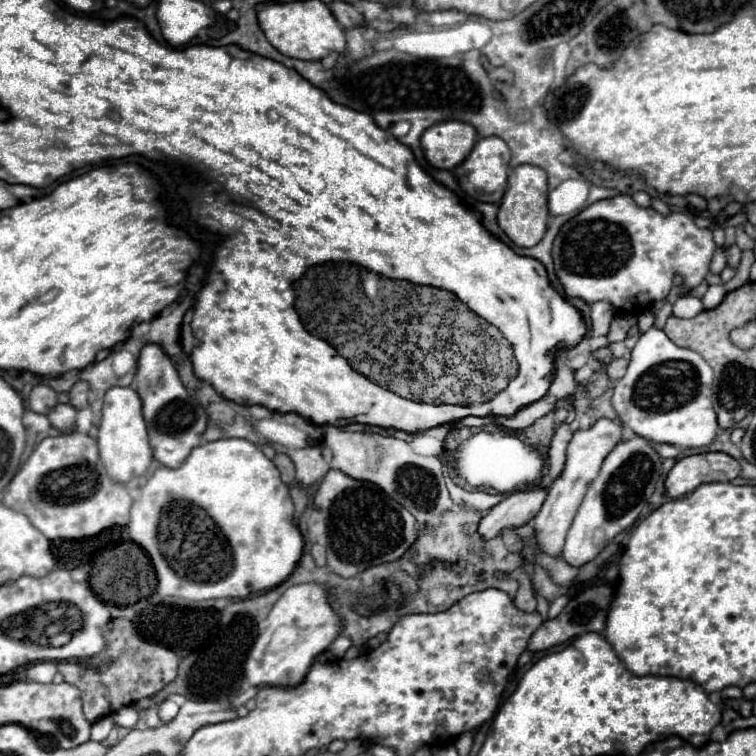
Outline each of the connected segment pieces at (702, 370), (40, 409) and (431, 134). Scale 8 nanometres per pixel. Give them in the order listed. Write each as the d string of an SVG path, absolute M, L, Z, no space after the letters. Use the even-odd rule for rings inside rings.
M652 327L632 349L628 371L614 387L612 405L618 419L636 435L676 447L704 447L720 429L712 407L712 379L712 367L696 351L674 345L664 329Z
M44 383L36 385L36 387L30 391L28 405L30 405L30 409L36 411L36 413L48 413L50 407L54 407L56 403L58 403L58 393L56 393L52 387L44 385Z
M444 121L426 129L422 135L424 155L438 169L452 169L476 143L476 129L464 121Z

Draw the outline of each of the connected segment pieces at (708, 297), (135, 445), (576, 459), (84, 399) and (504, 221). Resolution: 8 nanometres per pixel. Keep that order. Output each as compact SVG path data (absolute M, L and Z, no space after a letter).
M710 285L704 299L702 299L704 309L714 309L724 295L726 295L726 289L720 289L720 285Z
M112 387L104 397L102 423L98 431L100 459L112 479L128 483L132 477L140 477L152 463L152 447L148 443L148 431L142 417L142 399L132 387Z
M606 417L592 423L588 429L582 429L582 431L574 433L572 441L568 443L568 451L566 451L566 467L564 467L562 475L556 479L556 483L548 489L546 501L544 501L542 509L538 511L538 515L534 517L534 531L536 531L536 539L542 547L542 551L550 551L550 555L560 555L562 553L566 531L570 529L570 523L576 515L576 509L580 507L580 503L584 499L586 487L598 475L604 457L622 439L622 433L624 433L622 423L606 419Z
M78 381L72 389L70 389L70 405L76 409L82 409L88 405L88 383L86 381Z
M518 165L508 175L508 189L500 201L498 225L518 247L534 247L546 233L548 223L546 171L536 165Z

